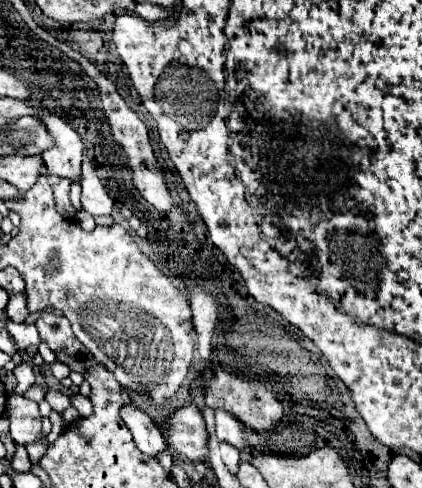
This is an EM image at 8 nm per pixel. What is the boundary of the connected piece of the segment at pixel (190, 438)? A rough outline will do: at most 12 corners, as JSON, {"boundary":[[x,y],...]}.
{"boundary":[[194,404],[168,420],[166,440],[192,462],[210,454],[206,422]]}

